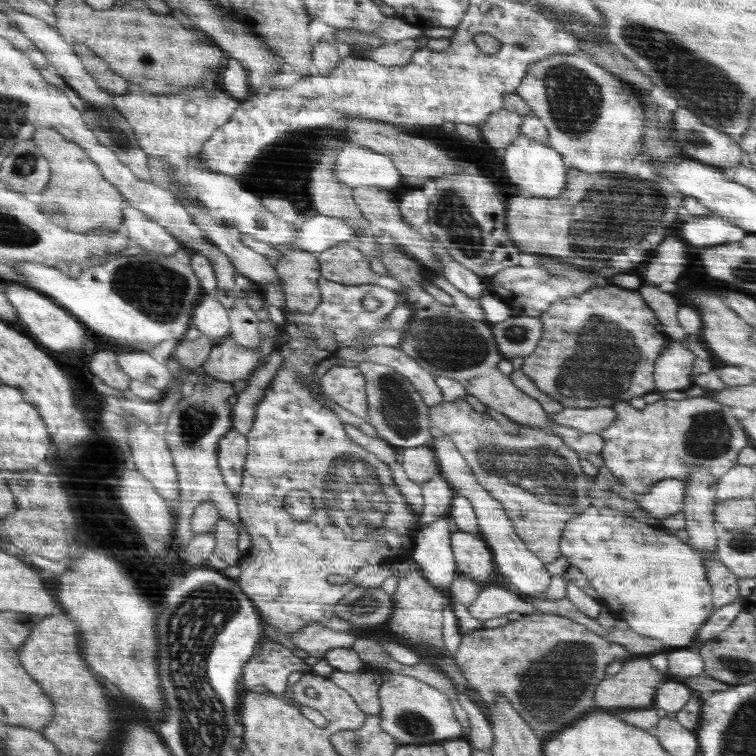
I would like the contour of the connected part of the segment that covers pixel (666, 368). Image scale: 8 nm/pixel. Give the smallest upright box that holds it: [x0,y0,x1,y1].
[655,339,695,392]

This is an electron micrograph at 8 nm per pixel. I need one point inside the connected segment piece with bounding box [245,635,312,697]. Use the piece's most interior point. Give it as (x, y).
(269, 667)

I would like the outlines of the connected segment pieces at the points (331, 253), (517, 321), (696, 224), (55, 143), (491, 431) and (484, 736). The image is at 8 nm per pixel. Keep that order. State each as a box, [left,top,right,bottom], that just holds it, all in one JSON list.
[[313,244,376,286],[490,314,543,361],[680,214,746,246],[38,128,124,234],[429,397,591,564],[458,692,494,752]]

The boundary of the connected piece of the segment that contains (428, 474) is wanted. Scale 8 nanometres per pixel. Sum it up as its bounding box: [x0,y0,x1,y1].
[400,445,438,484]

